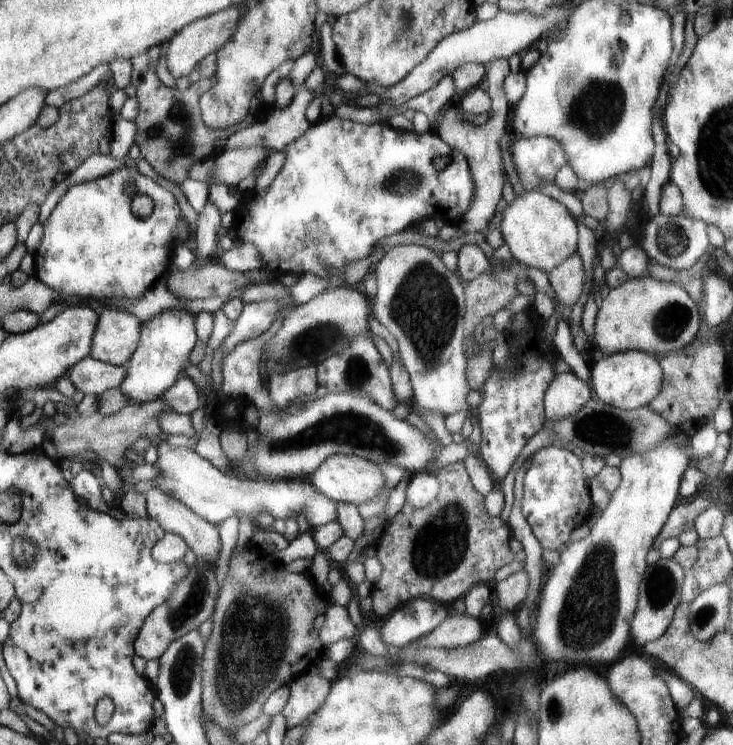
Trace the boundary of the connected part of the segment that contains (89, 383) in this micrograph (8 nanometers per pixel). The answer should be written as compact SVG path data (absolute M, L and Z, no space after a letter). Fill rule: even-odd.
M92 356L85 358L73 368L71 379L77 390L99 397L107 390L120 388L126 382L131 366L131 362L118 366Z

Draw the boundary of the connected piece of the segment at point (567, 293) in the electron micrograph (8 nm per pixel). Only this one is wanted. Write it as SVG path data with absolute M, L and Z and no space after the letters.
M580 255L571 256L561 266L548 273L556 296L566 306L574 306L584 288L584 266Z

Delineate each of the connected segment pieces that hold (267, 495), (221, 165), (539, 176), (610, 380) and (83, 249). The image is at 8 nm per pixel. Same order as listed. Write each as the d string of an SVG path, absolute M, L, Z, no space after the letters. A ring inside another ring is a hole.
M168 439L162 441L159 444L159 459L154 464L157 469L157 475L148 483L149 488L162 489L165 494L171 494L173 497L185 502L194 512L202 515L204 520L211 522L213 525L221 524L230 518L230 516L236 515L239 520L245 516L248 516L252 522L255 522L256 512L268 512L274 516L275 520L285 520L288 516L296 515L302 511L306 517L308 524L310 524L310 530L314 530L318 527L324 526L326 523L337 520L337 506L342 502L330 500L327 496L324 496L318 491L308 479L302 480L287 480L287 479L264 479L264 478L240 478L237 475L227 475L220 472L209 460L202 458L202 455L195 449L189 447L172 447Z
M251 146L230 150L225 148L215 157L214 174L216 180L212 184L222 183L227 187L236 187L242 180L252 175L258 176L264 168L266 159L273 148L267 146Z
M545 136L516 137L513 164L527 192L539 190L544 181L554 181L569 158L563 144Z
M641 350L608 355L594 364L590 370L589 383L594 396L607 405L631 411L653 402L661 394L662 370L657 357Z
M122 165L118 170L112 172L112 174L98 177L96 180L84 181L83 183L72 185L70 190L62 197L60 204L56 207L56 210L50 217L50 220L43 224L44 238L42 239L42 244L40 244L38 250L32 254L36 266L35 275L37 278L40 278L46 282L46 284L49 284L52 288L55 288L59 293L80 295L84 298L94 298L98 300L108 300L116 297L137 299L152 290L154 285L162 277L171 272L170 268L172 267L172 264L174 264L177 256L177 250L181 246L180 244L176 244L176 236L174 236L174 234L176 234L176 230L178 230L178 226L180 226L182 218L184 218L184 212L182 212L182 206L180 206L178 196L176 196L174 192L171 192L168 188L164 188L160 182L156 182L156 180L141 174L138 169L133 169L128 165ZM130 182L137 184L137 194L146 194L154 200L154 213L147 219L138 218L138 216L134 214L134 210L132 210L132 199L126 196L126 186L128 186Z

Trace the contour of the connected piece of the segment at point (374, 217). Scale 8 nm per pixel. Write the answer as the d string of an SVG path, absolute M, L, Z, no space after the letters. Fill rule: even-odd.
M332 115L323 121L312 123L312 126L299 139L285 147L284 153L286 154L284 165L270 184L263 198L256 200L251 196L244 197L244 200L234 210L234 212L238 213L238 216L234 216L236 219L234 227L242 234L244 243L252 243L257 246L263 258L264 267L273 270L276 275L295 274L301 276L315 274L320 278L327 278L330 288L344 286L341 278L341 270L344 265L360 260L360 258L366 258L372 252L376 240L380 240L384 236L390 236L390 234L396 234L396 232L402 232L404 228L408 228L412 224L418 226L418 222L422 222L426 218L432 218L442 210L452 210L458 204L460 204L460 216L462 216L464 212L469 211L473 198L477 195L477 185L470 170L469 161L461 152L450 148L450 145L446 144L434 130L429 130L423 134L414 134L414 130L402 131L388 128L386 122L375 122L367 125L352 122L348 119L340 119ZM332 270L335 270L337 274L333 275Z

